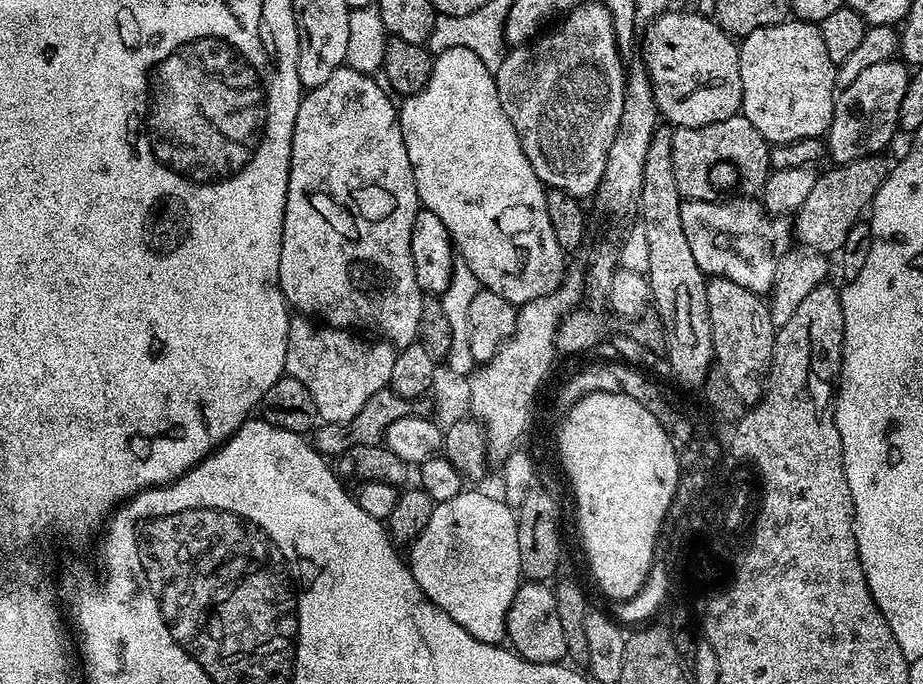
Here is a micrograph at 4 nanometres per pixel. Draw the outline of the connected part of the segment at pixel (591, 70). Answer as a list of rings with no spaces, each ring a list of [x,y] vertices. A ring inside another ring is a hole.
[[[603,2],[577,3],[556,26],[553,32],[545,31],[526,44],[515,45],[505,55],[495,74],[496,89],[502,110],[506,118],[510,118],[530,162],[531,172],[548,188],[561,188],[577,198],[591,197],[600,187],[600,179],[606,170],[606,158],[622,118],[625,57],[616,44],[612,15]]]

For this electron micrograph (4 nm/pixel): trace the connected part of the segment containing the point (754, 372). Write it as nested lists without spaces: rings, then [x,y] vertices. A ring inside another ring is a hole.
[[[711,277],[708,280],[707,306],[710,308],[715,367],[737,398],[745,404],[748,400],[753,400],[764,386],[768,367],[772,365],[778,328],[771,322],[769,305],[757,293],[724,277]]]

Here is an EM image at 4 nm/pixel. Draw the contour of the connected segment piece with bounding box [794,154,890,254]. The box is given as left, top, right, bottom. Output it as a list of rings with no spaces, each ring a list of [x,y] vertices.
[[[880,154],[863,156],[849,164],[829,167],[829,172],[821,171],[814,182],[814,190],[806,194],[802,206],[794,212],[795,239],[801,245],[825,254],[839,253],[846,242],[846,234],[865,215],[866,209],[889,174],[890,164],[884,158]]]

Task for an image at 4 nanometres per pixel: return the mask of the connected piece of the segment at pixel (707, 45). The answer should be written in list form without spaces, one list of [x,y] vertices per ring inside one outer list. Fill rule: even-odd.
[[[669,10],[660,15],[656,20],[651,21],[648,32],[648,60],[646,67],[648,75],[652,77],[652,96],[656,99],[656,111],[661,117],[664,116],[669,125],[676,128],[697,128],[706,126],[710,122],[722,122],[726,118],[737,115],[741,111],[740,103],[742,102],[742,70],[740,69],[740,50],[737,41],[728,33],[721,30],[715,19],[699,16],[696,12],[676,12]]]

